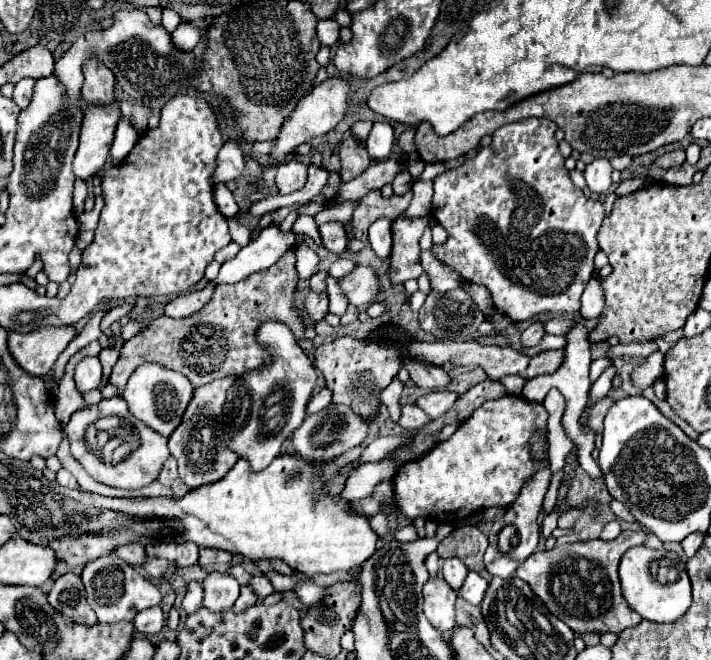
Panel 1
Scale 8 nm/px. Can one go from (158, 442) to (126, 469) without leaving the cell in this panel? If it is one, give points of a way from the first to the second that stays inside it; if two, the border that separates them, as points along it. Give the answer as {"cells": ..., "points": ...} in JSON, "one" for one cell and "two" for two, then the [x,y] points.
{"cells":"one","points":[[144,460]]}

